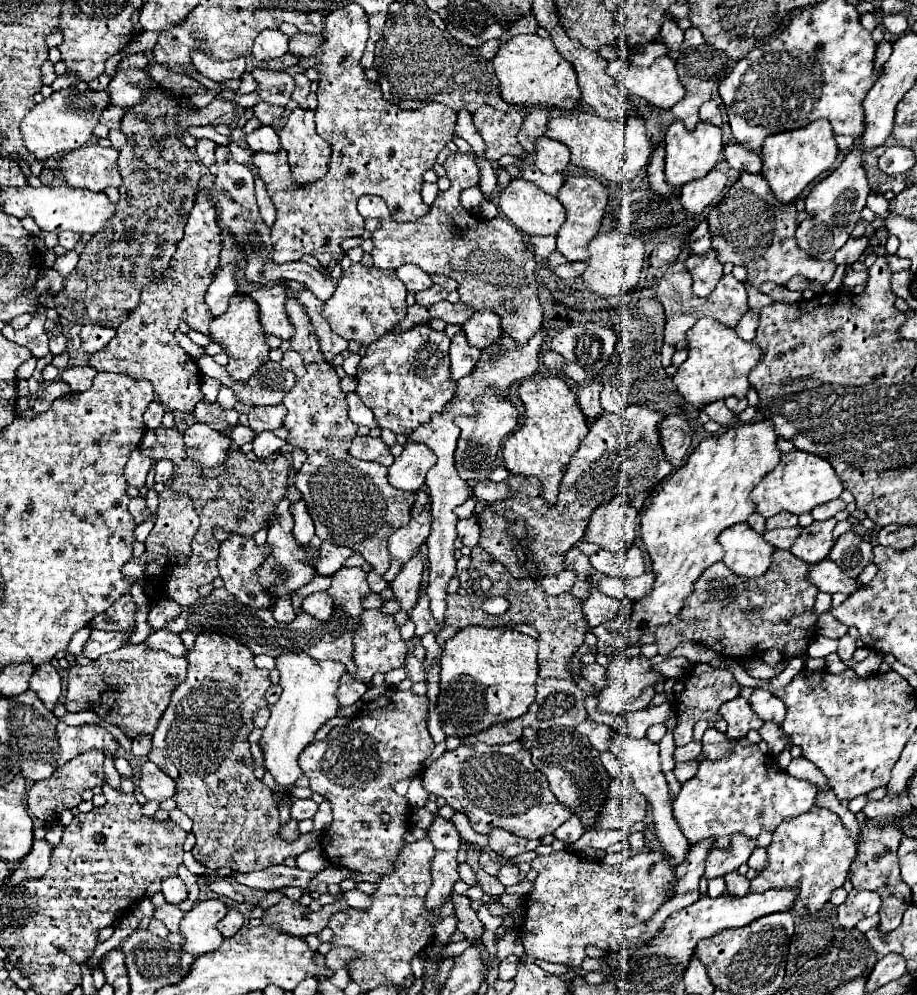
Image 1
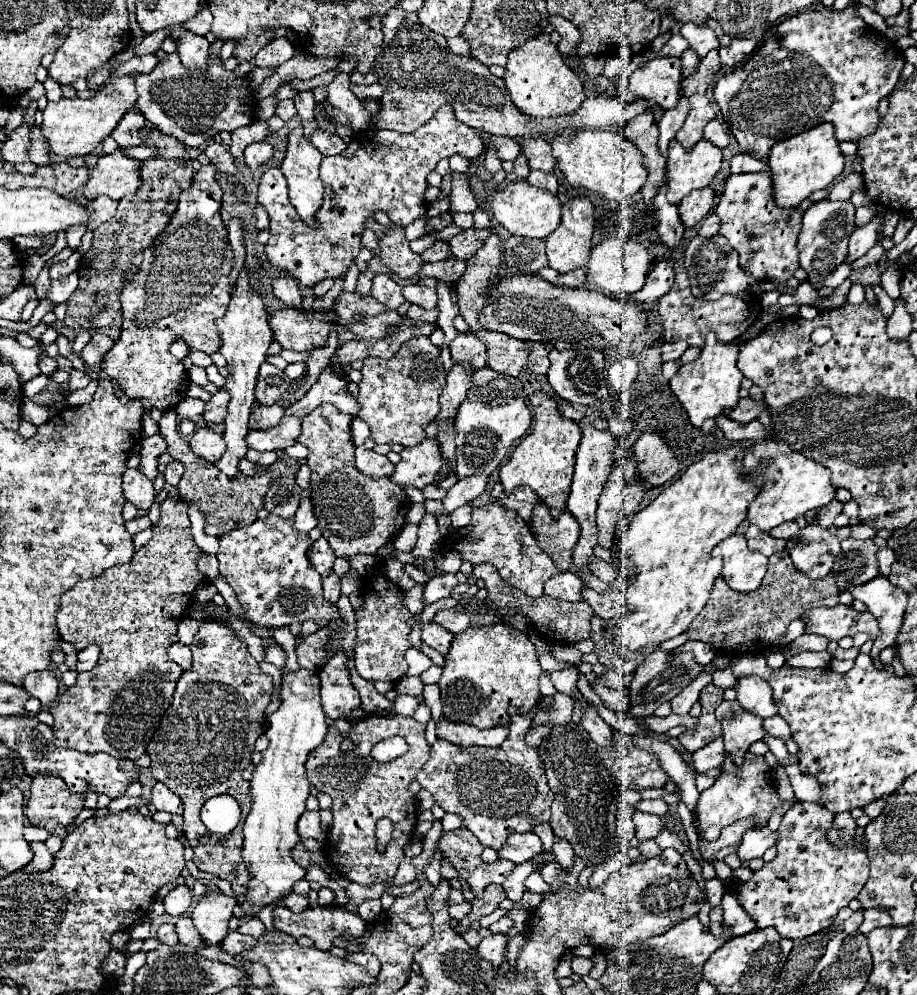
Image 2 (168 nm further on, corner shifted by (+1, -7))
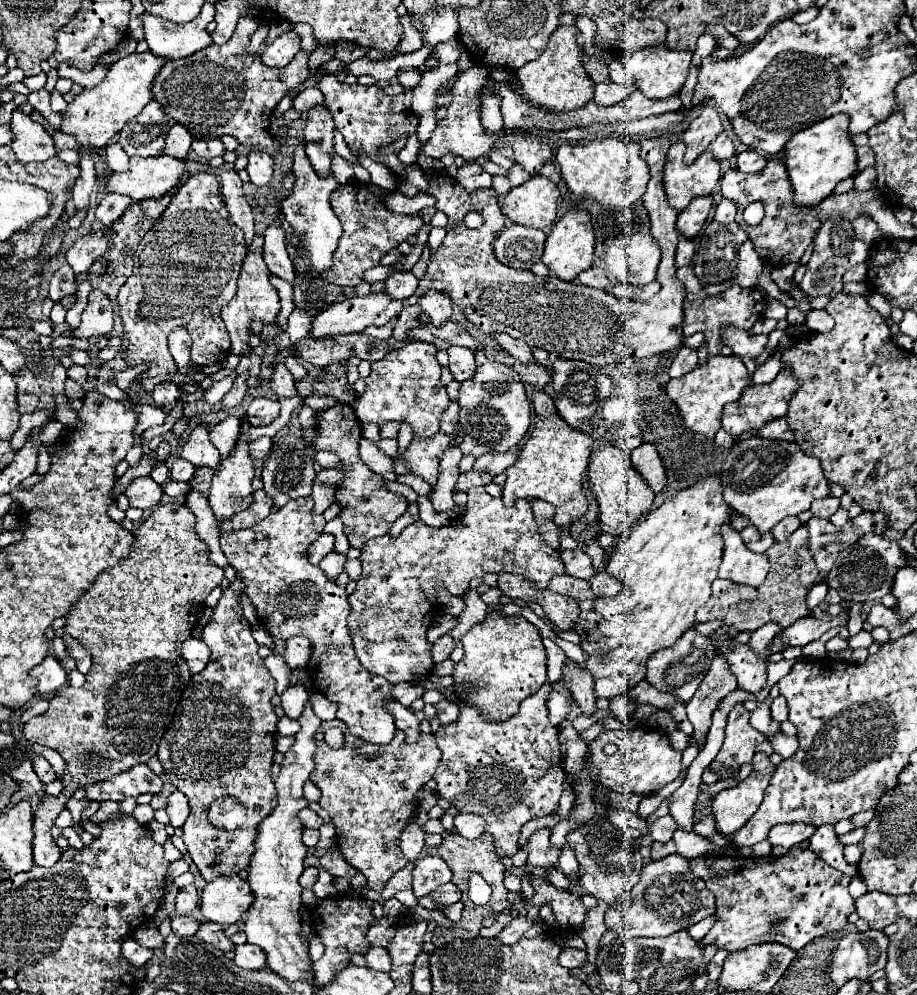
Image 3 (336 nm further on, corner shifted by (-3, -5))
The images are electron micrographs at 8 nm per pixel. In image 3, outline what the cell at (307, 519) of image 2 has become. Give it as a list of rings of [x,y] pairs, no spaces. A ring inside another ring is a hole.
[[[313,482],[313,492],[311,492],[313,500],[315,500],[315,512],[323,514],[331,502],[335,500],[335,486],[331,484],[321,484],[321,482]]]

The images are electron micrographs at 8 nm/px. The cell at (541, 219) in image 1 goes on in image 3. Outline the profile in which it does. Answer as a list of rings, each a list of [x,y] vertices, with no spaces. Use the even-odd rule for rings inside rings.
[[[537,174],[525,184],[511,188],[499,204],[511,222],[549,232],[557,216],[557,198],[557,186],[549,178]]]

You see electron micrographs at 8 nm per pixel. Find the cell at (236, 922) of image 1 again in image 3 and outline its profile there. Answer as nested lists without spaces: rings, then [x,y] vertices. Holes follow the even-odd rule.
[[[253,944],[237,946],[233,962],[241,968],[247,968],[247,970],[259,970],[259,968],[265,966],[263,950],[259,950],[259,946],[253,946]]]

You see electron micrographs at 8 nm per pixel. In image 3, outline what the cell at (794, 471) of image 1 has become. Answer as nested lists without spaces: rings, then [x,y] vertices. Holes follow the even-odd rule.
[[[759,436],[735,442],[717,476],[721,482],[729,478],[727,486],[723,486],[725,502],[749,518],[759,532],[769,532],[783,518],[797,516],[809,510],[813,500],[829,496],[829,482],[823,478],[817,458],[805,456],[797,444]]]

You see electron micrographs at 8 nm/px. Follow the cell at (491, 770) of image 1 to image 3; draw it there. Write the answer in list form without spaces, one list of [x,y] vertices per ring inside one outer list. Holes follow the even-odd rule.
[[[545,682],[537,694],[525,698],[519,704],[519,712],[505,720],[505,722],[487,722],[481,716],[481,710],[475,706],[467,706],[453,694],[449,688],[439,688],[439,692],[455,702],[459,706],[459,718],[451,724],[443,724],[435,732],[437,746],[441,750],[441,762],[433,774],[437,780],[437,794],[445,800],[449,800],[451,806],[455,806],[459,812],[469,812],[469,814],[479,814],[487,822],[487,832],[493,836],[495,842],[495,852],[499,856],[513,856],[519,840],[519,832],[525,822],[539,818],[539,816],[549,816],[561,798],[565,774],[561,768],[561,746],[559,746],[559,728],[551,726],[547,718],[547,694],[551,692],[551,684]]]

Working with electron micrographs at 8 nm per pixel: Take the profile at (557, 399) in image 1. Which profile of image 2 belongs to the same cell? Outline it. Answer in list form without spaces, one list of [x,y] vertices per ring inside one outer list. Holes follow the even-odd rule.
[[[539,390],[529,396],[531,408],[533,408],[533,426],[531,434],[527,434],[521,444],[515,448],[513,456],[505,466],[499,470],[501,484],[505,492],[513,492],[517,486],[531,486],[531,490],[545,500],[549,506],[549,512],[553,518],[559,518],[559,514],[565,510],[567,496],[571,490],[571,476],[575,468],[575,452],[581,442],[581,428],[577,422],[565,418],[559,412],[557,400],[549,396],[547,392]]]

